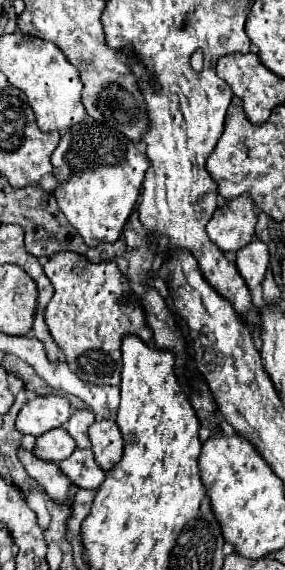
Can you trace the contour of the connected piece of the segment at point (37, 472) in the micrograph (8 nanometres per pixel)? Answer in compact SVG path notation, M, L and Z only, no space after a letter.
M19 448L19 460L23 464L23 468L27 470L27 474L45 490L45 494L63 504L69 498L69 488L71 482L67 480L67 476L61 472L61 468L55 462L47 462L47 460L39 460L33 450L27 448Z

